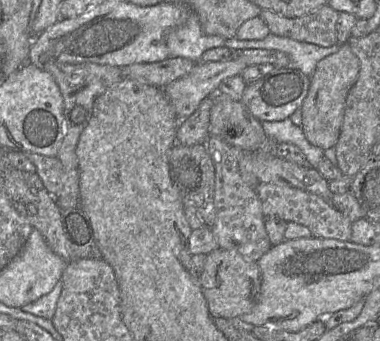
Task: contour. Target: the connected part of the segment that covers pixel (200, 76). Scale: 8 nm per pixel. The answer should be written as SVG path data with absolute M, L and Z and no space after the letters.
M234 57L225 61L197 62L188 74L167 84L163 90L178 120L192 115L205 98L218 94L224 80L241 75L246 67L244 61Z

